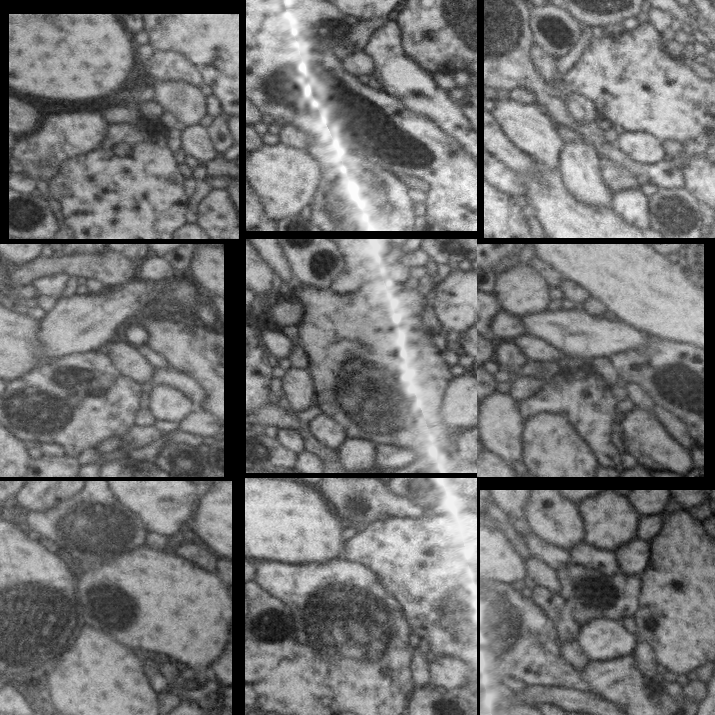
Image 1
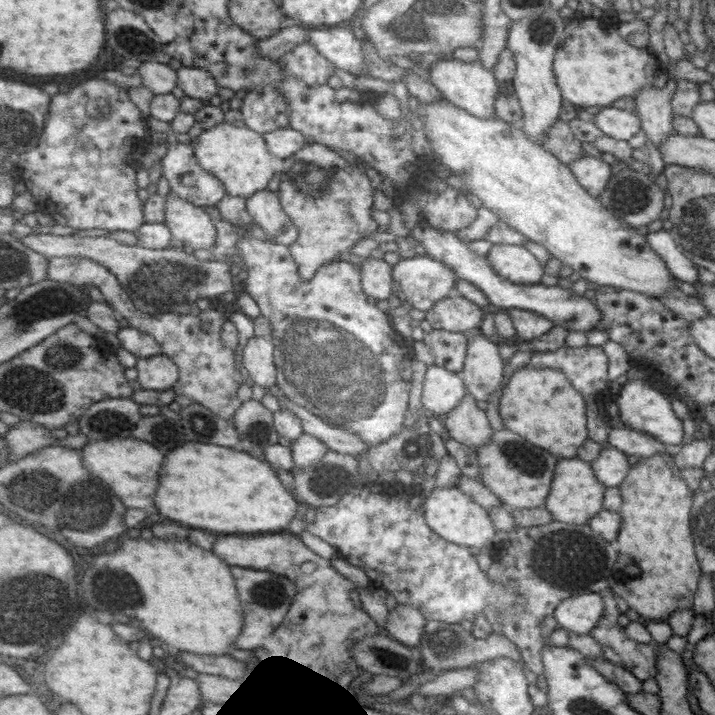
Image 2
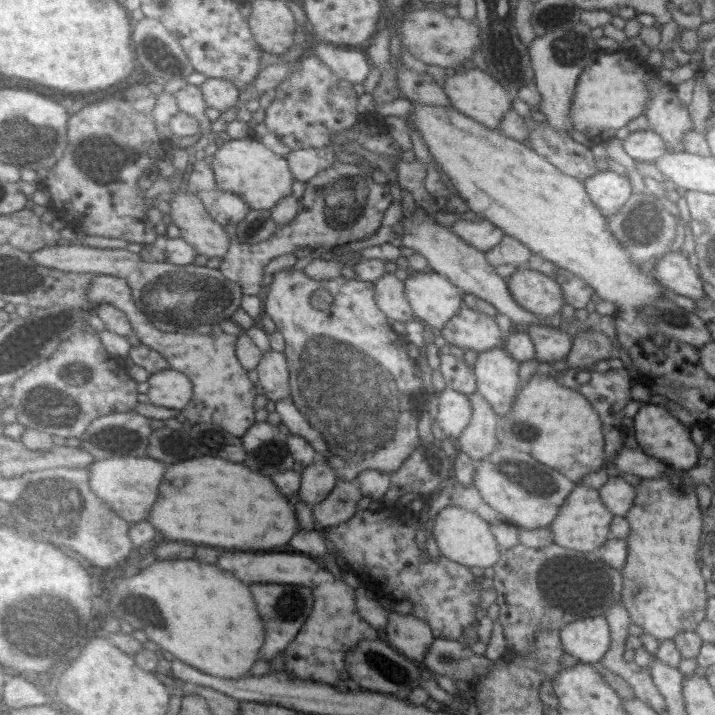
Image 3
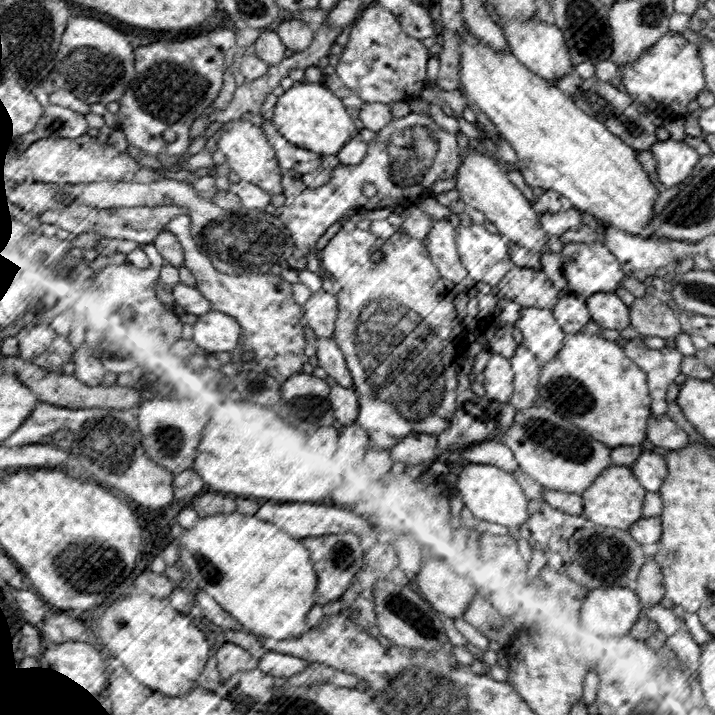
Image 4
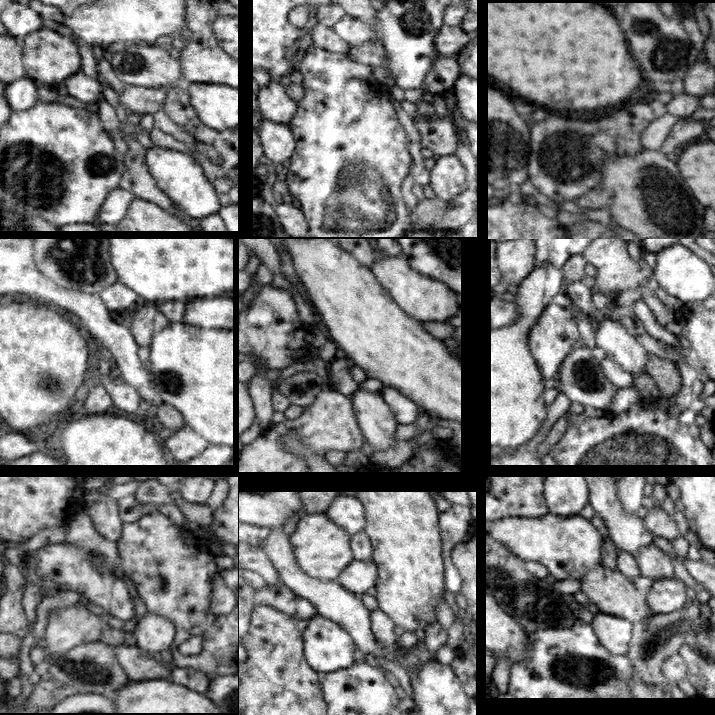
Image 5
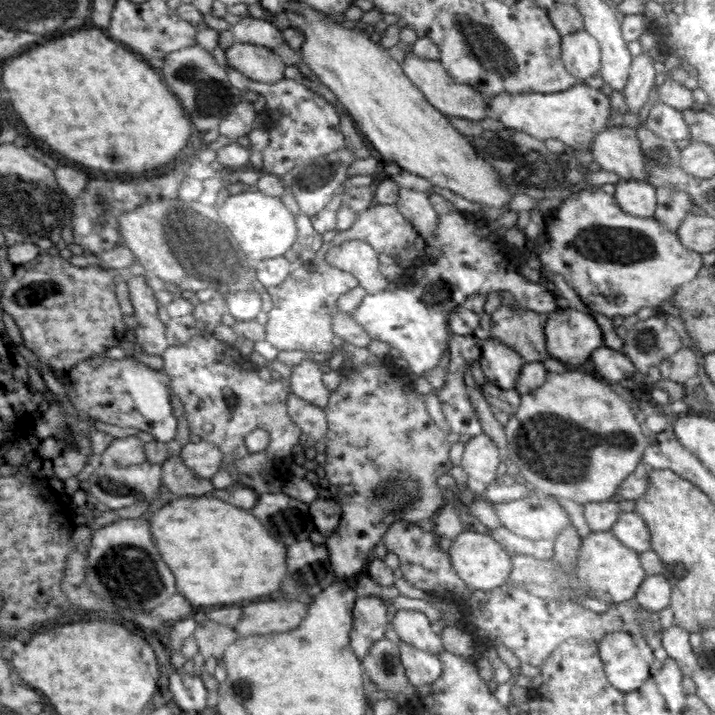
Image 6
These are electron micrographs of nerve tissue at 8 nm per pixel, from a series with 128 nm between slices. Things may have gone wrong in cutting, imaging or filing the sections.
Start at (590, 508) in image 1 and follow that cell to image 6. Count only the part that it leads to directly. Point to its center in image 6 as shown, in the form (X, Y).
(607, 571)

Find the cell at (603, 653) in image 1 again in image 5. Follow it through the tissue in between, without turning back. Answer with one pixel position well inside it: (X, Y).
(327, 647)

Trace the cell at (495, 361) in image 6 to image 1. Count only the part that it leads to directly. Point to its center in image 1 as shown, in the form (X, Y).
(500, 422)

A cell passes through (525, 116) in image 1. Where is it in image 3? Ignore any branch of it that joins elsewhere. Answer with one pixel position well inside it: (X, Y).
(479, 96)

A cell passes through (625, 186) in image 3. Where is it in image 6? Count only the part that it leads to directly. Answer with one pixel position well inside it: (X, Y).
(638, 199)

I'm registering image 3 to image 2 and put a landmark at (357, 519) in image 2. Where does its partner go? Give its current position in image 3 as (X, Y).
(372, 539)

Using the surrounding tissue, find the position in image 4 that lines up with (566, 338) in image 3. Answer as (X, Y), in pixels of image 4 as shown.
(621, 311)

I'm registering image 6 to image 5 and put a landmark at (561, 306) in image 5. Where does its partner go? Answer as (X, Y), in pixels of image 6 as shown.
(369, 603)

